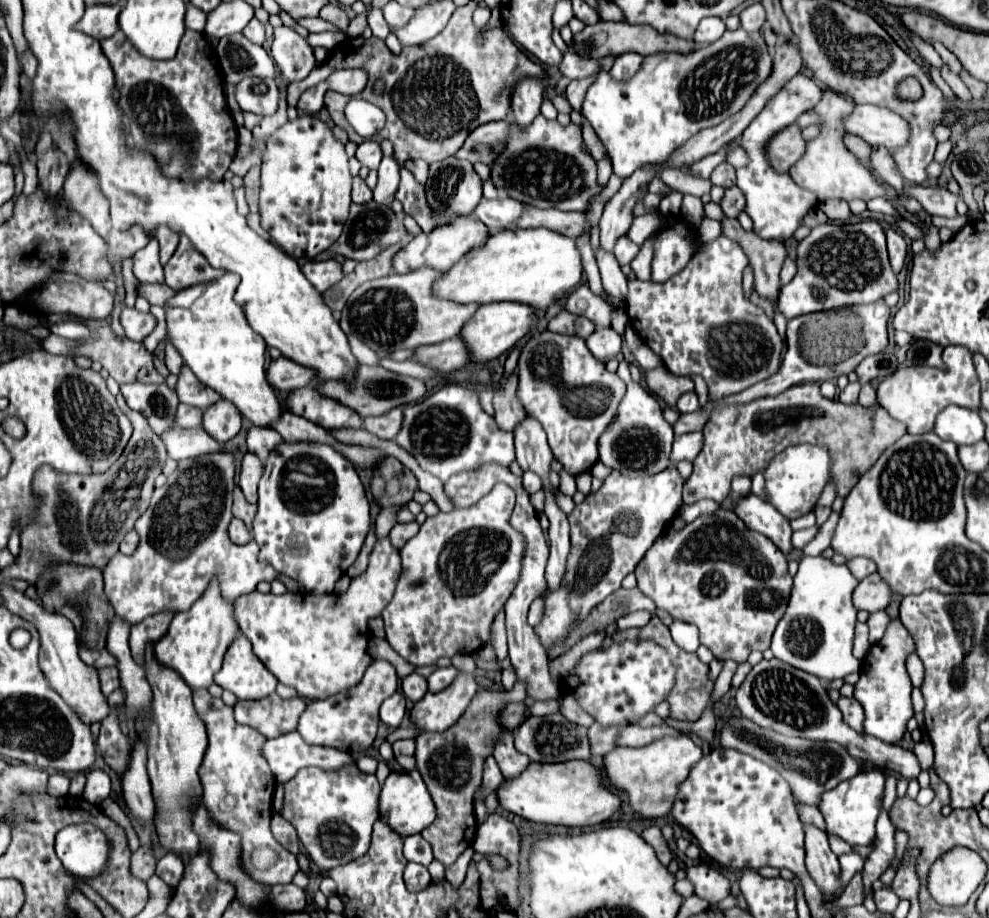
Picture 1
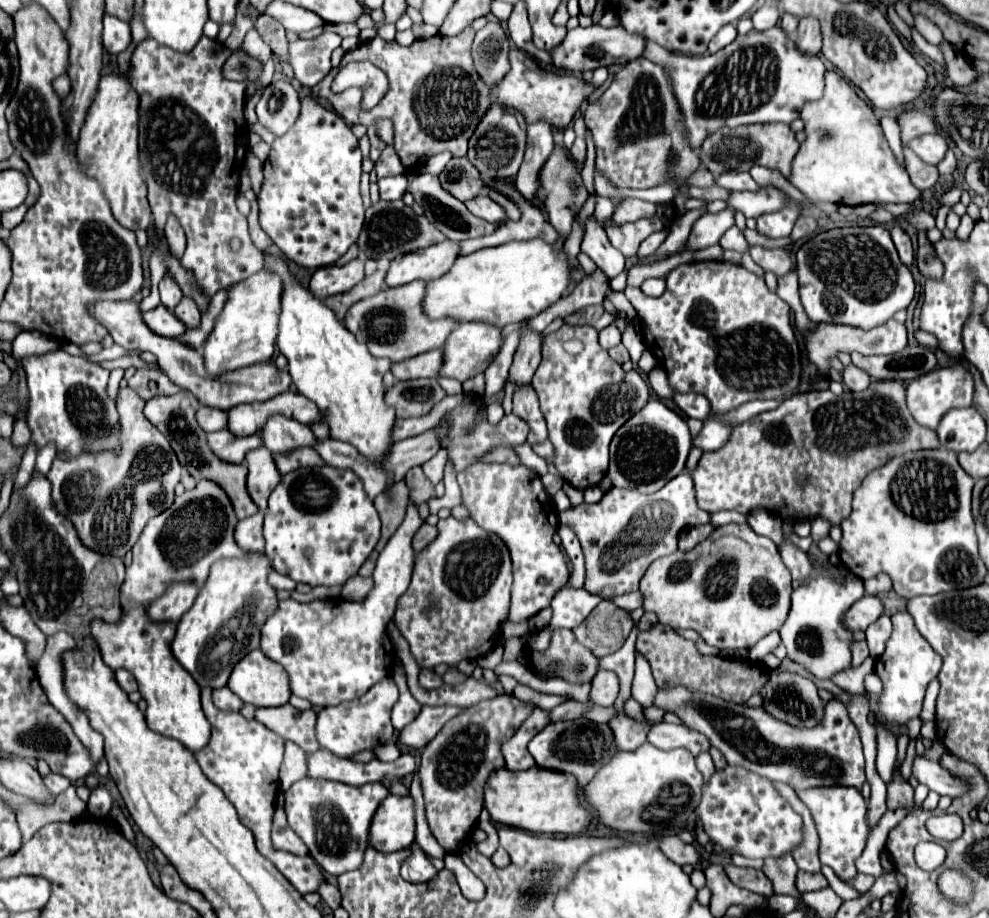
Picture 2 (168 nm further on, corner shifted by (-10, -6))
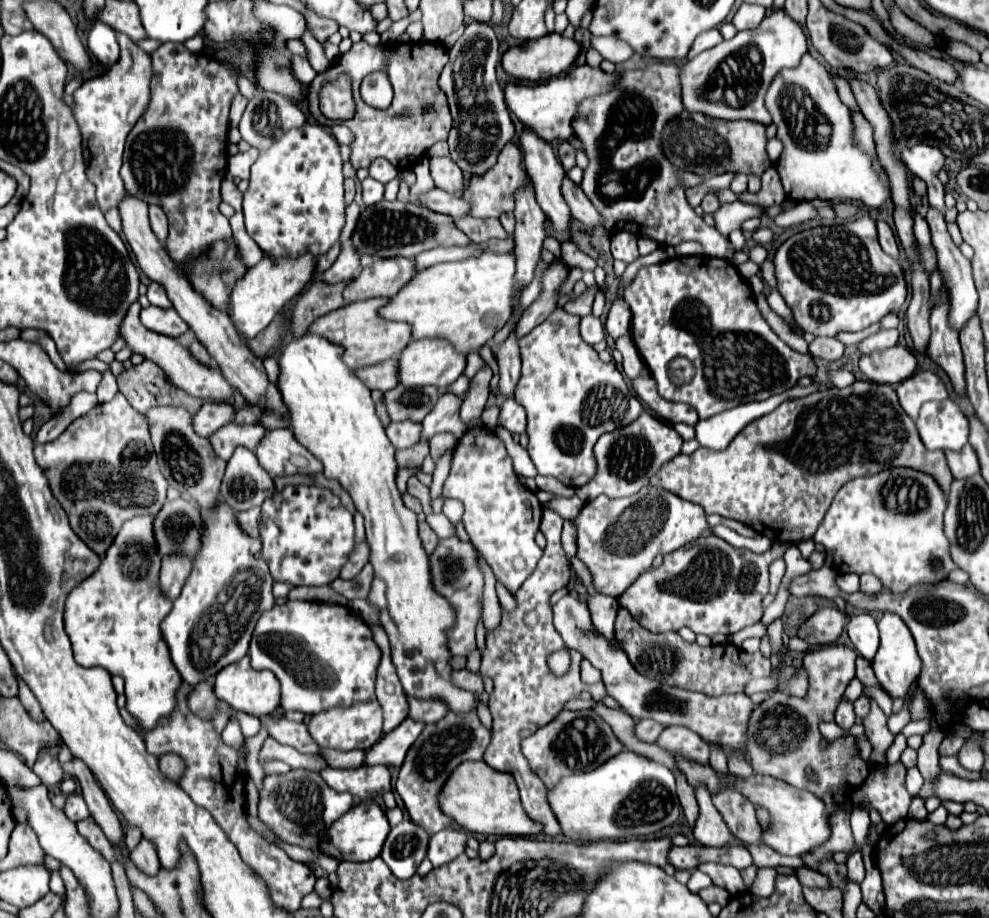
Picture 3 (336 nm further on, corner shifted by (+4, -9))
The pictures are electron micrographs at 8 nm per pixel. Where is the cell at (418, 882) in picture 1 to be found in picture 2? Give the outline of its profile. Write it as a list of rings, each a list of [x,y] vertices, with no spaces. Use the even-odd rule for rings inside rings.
[[[412,842],[412,846],[408,846],[408,850],[410,850],[410,856],[402,864],[402,878],[408,882],[414,882],[414,884],[432,880],[438,870],[432,866],[430,858],[424,854],[424,850],[418,846],[418,842]]]

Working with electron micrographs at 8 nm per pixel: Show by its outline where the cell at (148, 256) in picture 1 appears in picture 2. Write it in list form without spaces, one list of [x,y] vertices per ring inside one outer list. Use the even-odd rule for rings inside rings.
[[[164,276],[158,284],[158,290],[160,290],[160,298],[162,298],[162,304],[168,308],[168,310],[174,310],[178,306],[178,302],[182,300],[182,292],[178,288],[178,284],[170,278],[170,276]]]

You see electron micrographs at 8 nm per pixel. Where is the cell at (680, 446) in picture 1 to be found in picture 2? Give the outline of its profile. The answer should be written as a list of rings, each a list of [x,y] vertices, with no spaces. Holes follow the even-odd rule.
[[[704,422],[702,432],[694,438],[694,446],[702,448],[704,452],[718,450],[728,442],[732,428],[734,426],[720,426],[720,422]]]

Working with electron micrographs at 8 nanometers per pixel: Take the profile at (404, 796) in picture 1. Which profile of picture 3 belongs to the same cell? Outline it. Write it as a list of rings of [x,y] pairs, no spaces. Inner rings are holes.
[[[372,799],[360,801],[330,827],[330,833],[326,833],[326,841],[322,841],[322,851],[340,861],[370,861],[380,855],[388,833],[390,823],[386,819],[386,811]]]

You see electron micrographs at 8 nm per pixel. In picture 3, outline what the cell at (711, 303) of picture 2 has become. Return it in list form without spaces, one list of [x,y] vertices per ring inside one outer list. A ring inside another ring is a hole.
[[[706,255],[676,257],[658,265],[650,265],[638,271],[632,285],[624,291],[624,301],[632,311],[632,339],[640,357],[648,363],[648,369],[656,381],[660,397],[666,401],[682,401],[692,405],[700,419],[708,419],[726,409],[738,407],[750,401],[764,401],[772,395],[792,389],[800,377],[814,375],[816,365],[810,355],[802,355],[788,347],[762,317],[754,293],[746,279],[740,277],[736,267],[726,259],[714,259]],[[676,357],[686,357],[694,365],[694,377],[690,383],[676,385],[668,377],[668,363]]]

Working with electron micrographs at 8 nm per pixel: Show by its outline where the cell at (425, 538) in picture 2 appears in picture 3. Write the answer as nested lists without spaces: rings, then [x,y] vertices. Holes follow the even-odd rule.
[[[420,521],[418,523],[418,527],[420,527],[420,539],[422,539],[422,547],[424,547],[424,551],[430,555],[432,551],[434,551],[434,547],[436,547],[436,543],[438,543],[438,535],[430,529],[430,525],[426,523],[426,521]]]

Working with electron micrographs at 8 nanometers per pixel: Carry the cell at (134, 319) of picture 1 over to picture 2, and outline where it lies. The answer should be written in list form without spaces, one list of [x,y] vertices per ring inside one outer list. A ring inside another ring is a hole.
[[[164,304],[156,306],[154,310],[144,312],[144,322],[148,324],[148,328],[160,336],[166,338],[180,338],[180,334],[184,334],[186,326],[182,320],[178,320],[174,316],[174,312],[170,312]]]

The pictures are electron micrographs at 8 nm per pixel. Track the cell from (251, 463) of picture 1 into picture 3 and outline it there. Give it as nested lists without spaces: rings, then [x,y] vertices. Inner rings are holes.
[[[236,447],[228,461],[220,493],[234,511],[248,511],[262,505],[274,493],[274,483],[250,449]]]

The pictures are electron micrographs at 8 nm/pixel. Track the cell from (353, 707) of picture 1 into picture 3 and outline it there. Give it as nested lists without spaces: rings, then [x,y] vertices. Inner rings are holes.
[[[376,699],[358,701],[350,707],[332,707],[312,715],[308,721],[308,731],[320,749],[338,749],[338,751],[364,749],[366,751],[382,737],[382,707]]]

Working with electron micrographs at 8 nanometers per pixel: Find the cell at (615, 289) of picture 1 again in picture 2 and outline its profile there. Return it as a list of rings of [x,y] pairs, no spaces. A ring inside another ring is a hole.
[[[576,210],[576,222],[582,224],[584,228],[584,236],[582,236],[582,252],[588,254],[596,266],[600,266],[610,278],[618,276],[624,270],[624,254],[620,254],[620,250],[616,250],[608,238],[606,232],[602,230],[602,226],[596,222],[594,214],[588,216],[586,220],[580,220],[580,210]]]

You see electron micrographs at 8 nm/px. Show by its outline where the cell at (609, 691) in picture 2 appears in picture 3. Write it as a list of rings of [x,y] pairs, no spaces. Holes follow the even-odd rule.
[[[586,659],[582,661],[582,681],[584,683],[596,683],[602,679],[602,673],[598,673],[598,669],[594,669]]]

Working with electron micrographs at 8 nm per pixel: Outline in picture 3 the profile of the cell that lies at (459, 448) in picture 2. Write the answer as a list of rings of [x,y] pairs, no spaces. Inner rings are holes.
[[[514,399],[504,401],[502,409],[500,409],[500,417],[498,417],[498,425],[506,427],[512,435],[522,435],[526,433],[526,413],[522,409],[522,405],[518,405]]]

